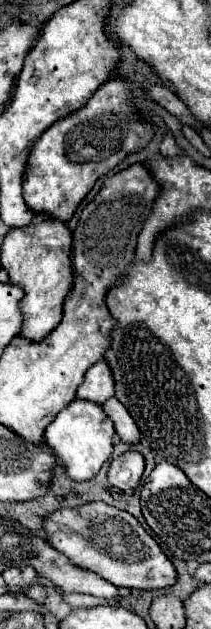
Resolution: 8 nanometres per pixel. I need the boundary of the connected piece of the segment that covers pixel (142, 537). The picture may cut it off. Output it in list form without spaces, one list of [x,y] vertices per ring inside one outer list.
[[[91,502],[79,506],[77,510],[63,508],[53,512],[45,518],[43,530],[47,534],[47,542],[63,552],[75,566],[91,570],[115,586],[161,590],[177,580],[175,566],[159,544],[135,520],[135,516],[105,502]]]

